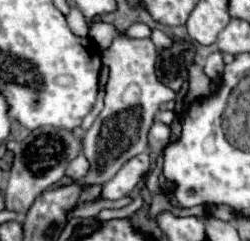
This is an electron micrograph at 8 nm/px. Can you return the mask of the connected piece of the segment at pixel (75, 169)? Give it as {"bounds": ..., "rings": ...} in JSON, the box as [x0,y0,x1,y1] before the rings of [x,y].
{"bounds":[67,155,89,181],"rings":[[[77,155],[77,157],[69,163],[69,167],[67,167],[67,175],[69,175],[73,181],[83,179],[87,173],[89,173],[89,161],[85,159],[85,155]]]}

